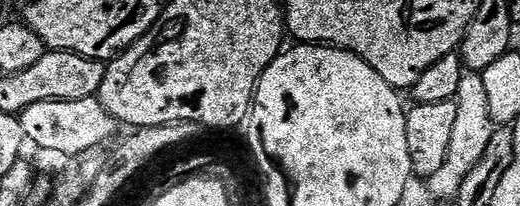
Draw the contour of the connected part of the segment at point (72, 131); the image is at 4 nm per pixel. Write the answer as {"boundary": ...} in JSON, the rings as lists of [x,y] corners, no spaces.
{"boundary":[[[97,96],[36,102],[17,113],[17,117],[22,135],[29,143],[31,140],[36,147],[43,148],[46,152],[55,152],[58,156],[74,156],[70,158],[93,153],[105,140],[112,139],[114,131],[120,128],[119,122],[112,118],[112,114],[108,114],[108,110],[104,110]]]}

